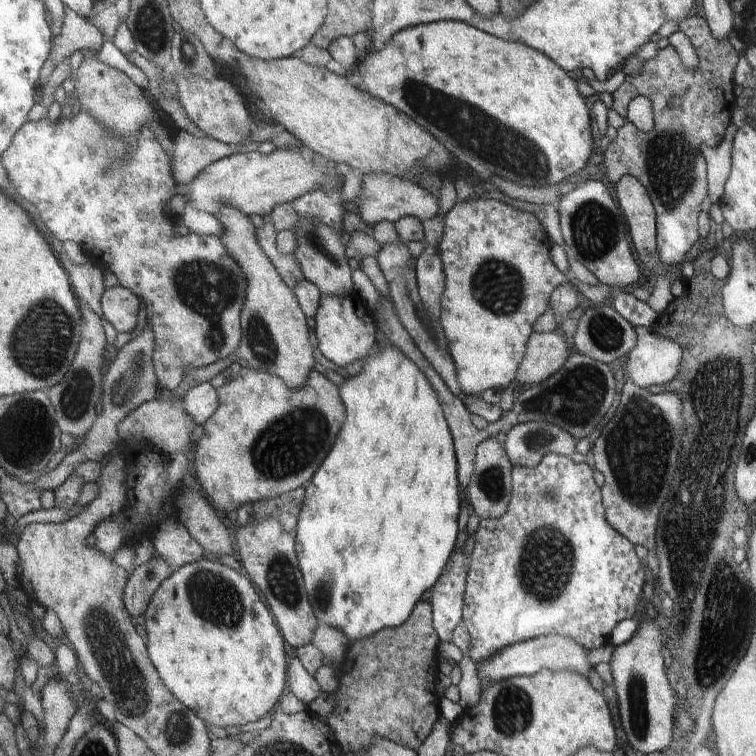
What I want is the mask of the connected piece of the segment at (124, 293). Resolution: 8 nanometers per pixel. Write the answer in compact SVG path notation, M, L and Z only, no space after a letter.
M125 286L106 288L102 295L102 310L106 320L113 325L117 334L131 334L137 330L141 300Z

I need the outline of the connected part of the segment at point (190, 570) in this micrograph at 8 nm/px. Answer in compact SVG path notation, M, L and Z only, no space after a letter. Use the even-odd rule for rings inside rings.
M211 557L208 559L196 560L194 563L187 564L176 570L172 576L163 582L160 590L153 596L152 602L145 612L147 646L149 648L149 655L151 661L155 664L161 679L167 689L176 695L190 710L196 712L205 723L217 726L218 728L227 728L227 726L241 726L255 722L264 718L269 712L273 712L279 703L279 698L283 696L283 690L287 686L287 652L285 652L285 640L283 634L279 632L275 616L271 614L270 608L263 604L263 596L259 596L259 592L255 590L255 586L243 578L240 572L225 566L216 559Z

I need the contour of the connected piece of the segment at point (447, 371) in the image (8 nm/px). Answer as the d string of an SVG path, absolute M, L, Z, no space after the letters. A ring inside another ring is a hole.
M399 238L397 243L384 244L376 258L381 266L381 270L383 270L383 274L385 274L387 278L387 282L389 282L391 300L394 303L395 312L397 312L399 320L401 320L403 326L405 326L405 330L409 332L409 336L413 338L417 347L423 352L427 360L431 362L433 368L439 372L441 378L445 380L445 384L451 388L451 392L457 394L457 396L465 402L465 406L467 406L470 412L477 414L477 416L483 418L488 424L497 422L503 414L499 404L485 403L481 398L477 398L475 395L469 396L464 394L463 388L461 388L461 384L459 380L457 380L457 368L455 360L453 360L452 351L449 348L449 340L441 324L434 324L432 322L429 312L425 310L425 306L422 303L416 274L416 259L413 258L413 254L409 252L406 242Z

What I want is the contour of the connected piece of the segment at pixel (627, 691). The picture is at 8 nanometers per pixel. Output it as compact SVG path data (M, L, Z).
M645 620L645 622L640 622L635 634L625 644L617 645L614 648L608 663L611 667L611 677L617 696L621 728L627 737L627 743L639 753L646 755L666 750L670 743L674 743L675 732L677 731L673 718L673 714L677 710L675 700L673 700L675 691L668 684L665 662L661 660L663 656L661 656L661 634L659 632L661 630L657 626L657 621Z

